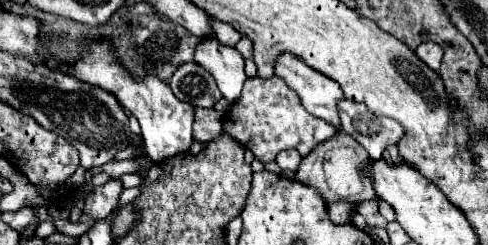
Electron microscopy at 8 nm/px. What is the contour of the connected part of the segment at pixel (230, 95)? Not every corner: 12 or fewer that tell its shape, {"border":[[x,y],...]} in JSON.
{"border":[[215,36],[197,46],[195,62],[215,78],[230,104],[247,76],[244,58]]}

